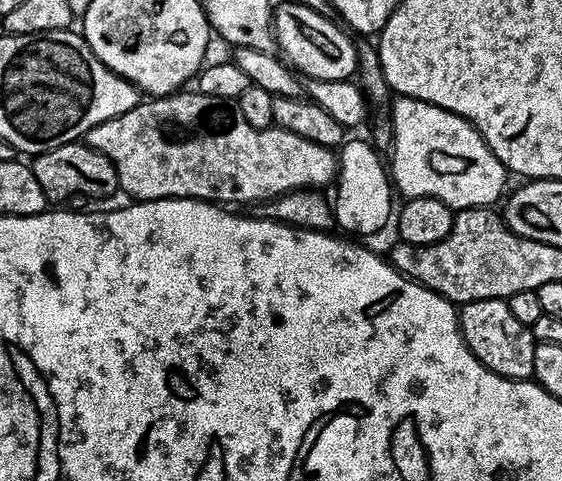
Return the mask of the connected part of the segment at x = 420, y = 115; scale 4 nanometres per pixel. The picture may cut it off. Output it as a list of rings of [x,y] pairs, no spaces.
[[[400,96],[391,103],[390,123],[393,132],[390,149],[390,155],[392,155],[390,177],[395,189],[399,193],[401,190],[405,199],[430,196],[442,200],[453,208],[470,206],[488,208],[501,201],[505,193],[506,167],[494,157],[492,149],[484,143],[484,137],[473,128],[471,122],[467,122],[465,118],[460,118],[457,114],[451,114],[449,110],[438,108],[434,104],[426,104],[417,98]]]

